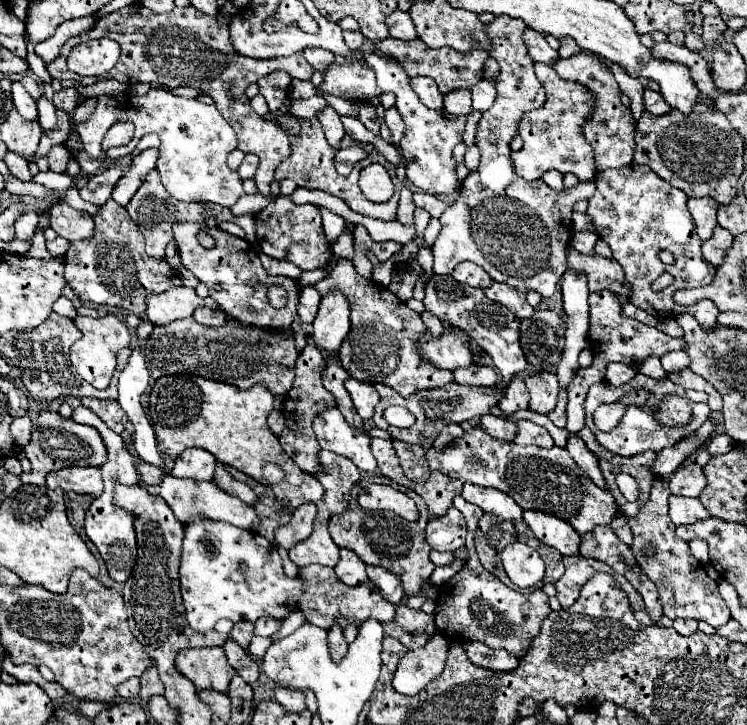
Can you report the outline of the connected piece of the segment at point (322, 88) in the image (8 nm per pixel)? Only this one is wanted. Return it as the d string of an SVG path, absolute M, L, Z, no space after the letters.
M358 61L352 63L332 63L324 71L324 81L316 87L318 95L334 95L334 97L352 97L370 101L372 97L382 95L382 89L376 85L374 71Z

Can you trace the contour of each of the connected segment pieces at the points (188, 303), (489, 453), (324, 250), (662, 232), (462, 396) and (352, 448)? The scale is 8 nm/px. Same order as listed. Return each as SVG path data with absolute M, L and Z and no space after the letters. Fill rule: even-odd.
M178 287L178 289L170 289L166 293L158 293L150 297L148 319L156 325L168 325L170 321L192 317L194 309L198 307L220 309L220 305L214 299L210 297L200 299L198 295L194 295L194 289Z
M476 427L470 433L464 433L462 439L454 441L454 445L444 451L428 449L426 459L430 469L446 473L452 479L500 489L508 493L522 509L552 513L554 517L570 523L580 535L590 533L598 525L610 525L618 513L618 503L612 493L606 493L606 489L594 485L564 447L542 449L514 443L506 445L486 437L486 433Z
M280 197L256 215L256 235L266 255L282 261L292 261L300 269L318 269L330 263L330 247L322 229L322 217L316 205L294 205L290 199Z
M630 163L620 169L598 171L594 181L596 181L596 193L588 203L588 217L592 219L592 225L600 235L600 239L604 239L610 245L614 259L622 265L626 273L626 283L630 285L630 297L626 301L662 319L676 317L684 311L694 315L696 321L702 325L702 329L716 329L720 311L714 305L714 301L704 299L690 307L680 307L672 301L672 293L676 289L710 285L716 275L716 269L710 263L706 263L700 253L702 241L694 233L694 221L686 207L688 201L686 193L682 193L680 189L672 187L668 181L658 177L648 165L638 165L638 163ZM660 249L670 249L674 253L672 265L660 263L658 259ZM662 271L672 273L674 283L664 291L654 293L650 285Z
M374 383L374 387L380 393L380 403L378 403L376 413L372 417L374 423L376 423L376 427L388 431L388 423L382 417L382 411L388 405L396 405L398 403L398 405L406 407L408 411L412 411L416 415L416 423L410 429L390 427L392 437L400 439L400 441L406 441L406 443L422 443L426 447L430 447L436 441L436 437L442 431L442 427L446 427L450 423L462 423L462 421L468 421L468 419L480 419L482 415L490 413L490 409L494 405L498 405L498 401L504 395L504 389L496 389L496 387L466 387L466 385L458 385L458 383L450 383L450 385L444 385L440 389L418 391L412 397L402 397L400 393L396 393L394 389L390 389L388 385L382 385L382 383Z
M338 407L322 409L314 417L312 427L322 449L352 459L360 471L366 473L378 471L378 465L370 449L370 437L350 427L342 413L338 411Z

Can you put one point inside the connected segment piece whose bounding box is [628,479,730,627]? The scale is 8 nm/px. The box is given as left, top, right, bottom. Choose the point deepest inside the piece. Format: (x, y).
(686, 591)

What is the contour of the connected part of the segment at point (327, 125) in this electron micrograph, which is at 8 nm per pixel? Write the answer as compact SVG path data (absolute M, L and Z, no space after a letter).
M328 107L322 113L318 113L318 121L322 123L328 145L334 149L340 149L340 139L344 137L344 127L342 127L340 115L332 107Z

